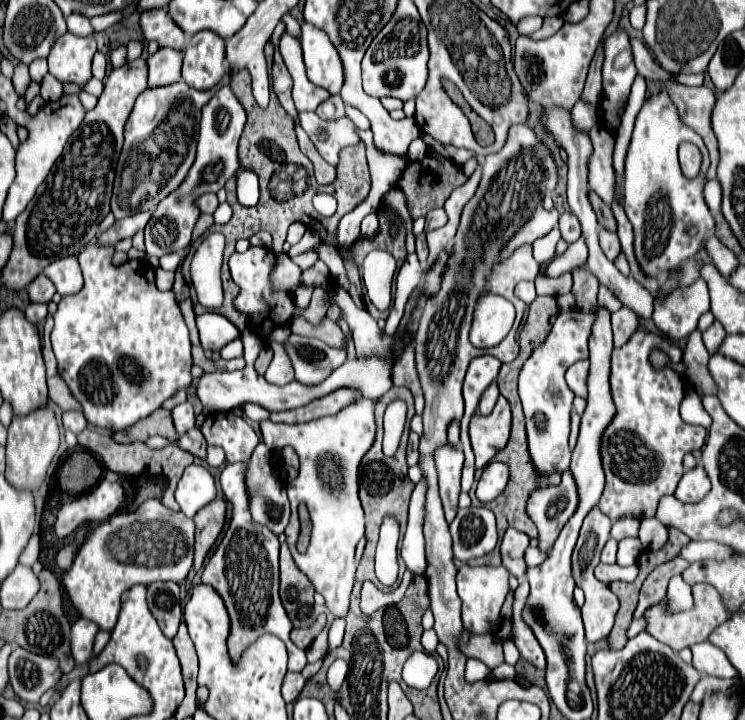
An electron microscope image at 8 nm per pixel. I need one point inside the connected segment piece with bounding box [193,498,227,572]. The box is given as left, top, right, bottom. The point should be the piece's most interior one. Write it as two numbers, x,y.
208,521

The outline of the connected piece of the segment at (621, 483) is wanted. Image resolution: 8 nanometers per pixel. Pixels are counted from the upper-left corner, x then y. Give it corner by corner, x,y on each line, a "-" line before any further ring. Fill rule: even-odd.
637,330
625,346
611,352
609,386
617,412
601,438
605,490
597,504
610,519
619,519
623,514
655,516
659,498
673,494
677,488
685,452
701,448
707,436
705,428
691,426
679,416
679,404
685,396
681,376
669,366
657,370
649,362
651,350
663,350
669,362
679,362
683,358
681,350
665,336
649,334

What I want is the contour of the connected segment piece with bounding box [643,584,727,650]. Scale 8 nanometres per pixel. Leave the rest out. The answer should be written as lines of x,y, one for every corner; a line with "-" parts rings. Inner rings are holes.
695,584
693,586
693,608
691,610
685,610
685,612
671,612
667,614
667,602
665,598
653,606
647,608
647,612
643,614
643,618
647,618
647,628
645,632
651,634
653,638
661,640
663,644
669,644
669,648
673,650
681,650
681,648
687,648
691,644
697,644
697,642
703,642
709,638
709,634
721,626
725,620
727,620
727,612
723,608
721,602
717,602
717,592
713,586
709,584
-
721,606
721,608
717,608
-
719,618
719,620
717,620

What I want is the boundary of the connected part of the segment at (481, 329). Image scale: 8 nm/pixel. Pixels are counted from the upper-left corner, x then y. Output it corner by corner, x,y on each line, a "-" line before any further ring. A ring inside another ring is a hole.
481,292
473,310
473,322
469,332
471,344
477,348
497,346
511,330
515,315
514,306
503,296

